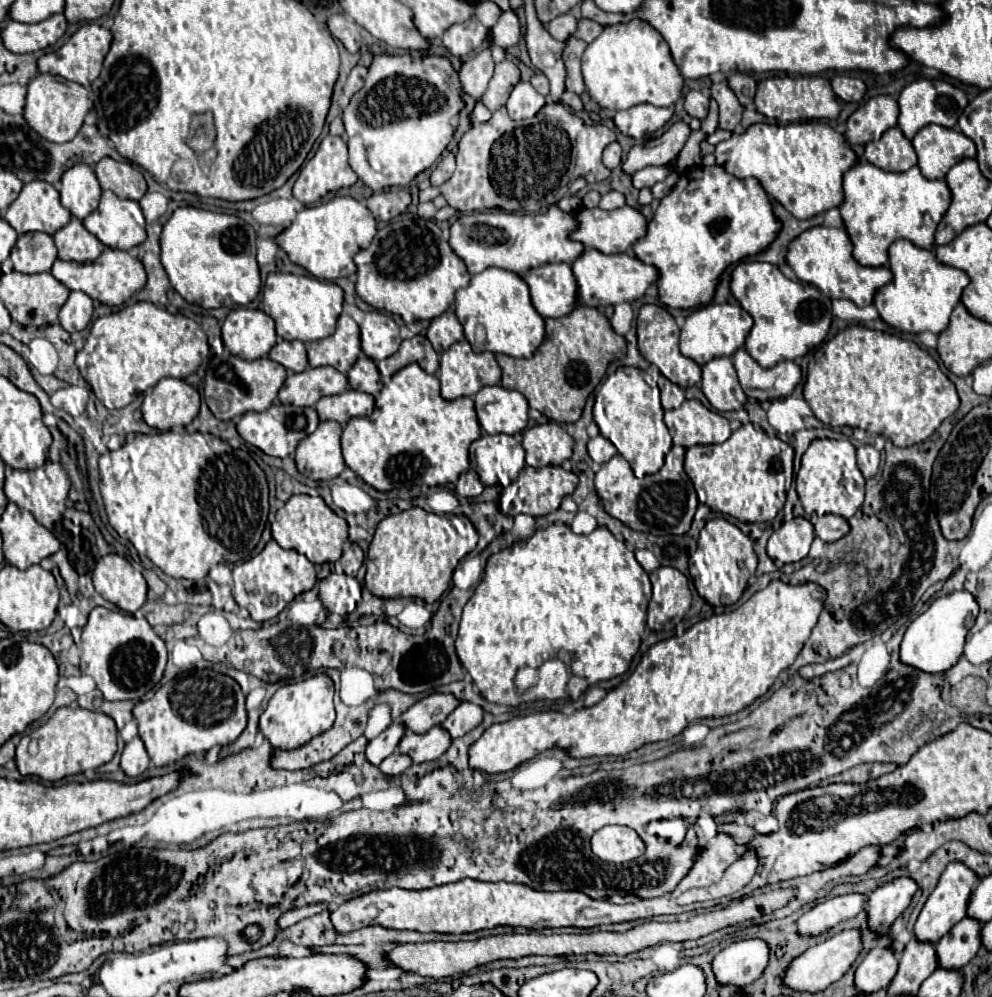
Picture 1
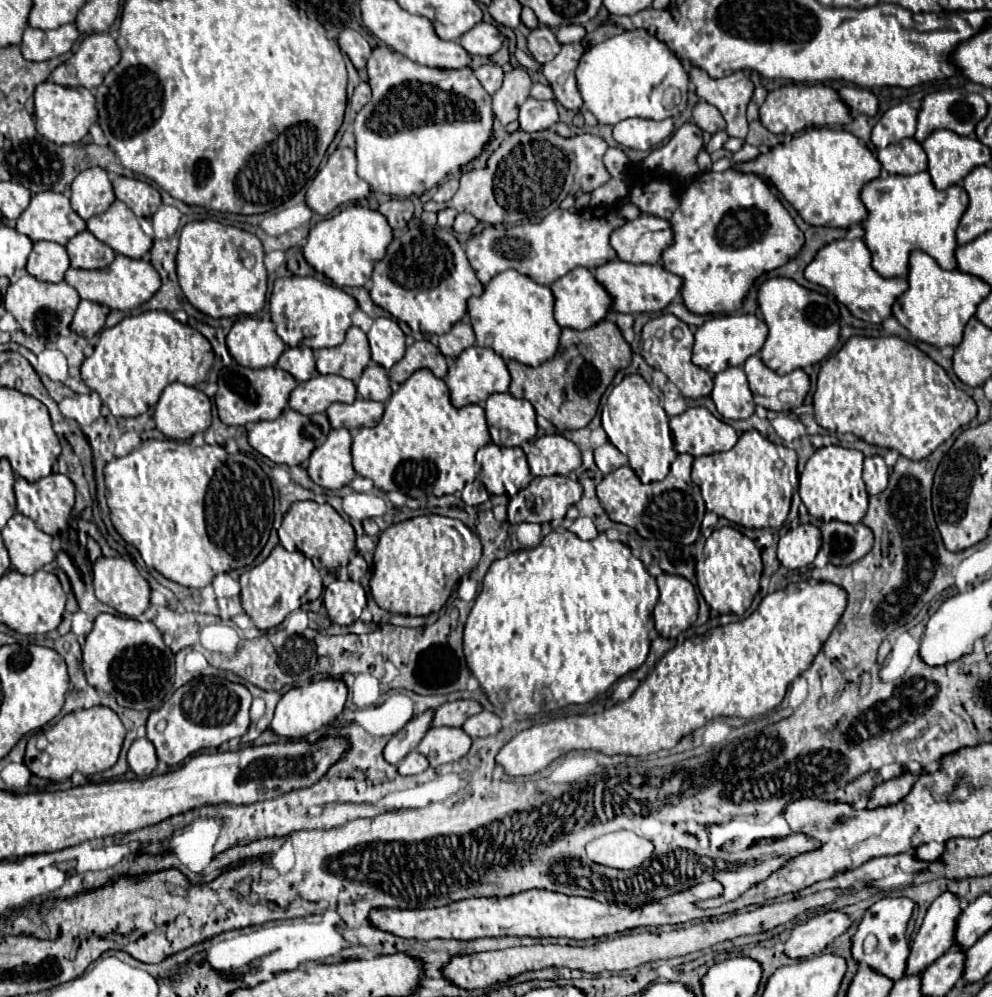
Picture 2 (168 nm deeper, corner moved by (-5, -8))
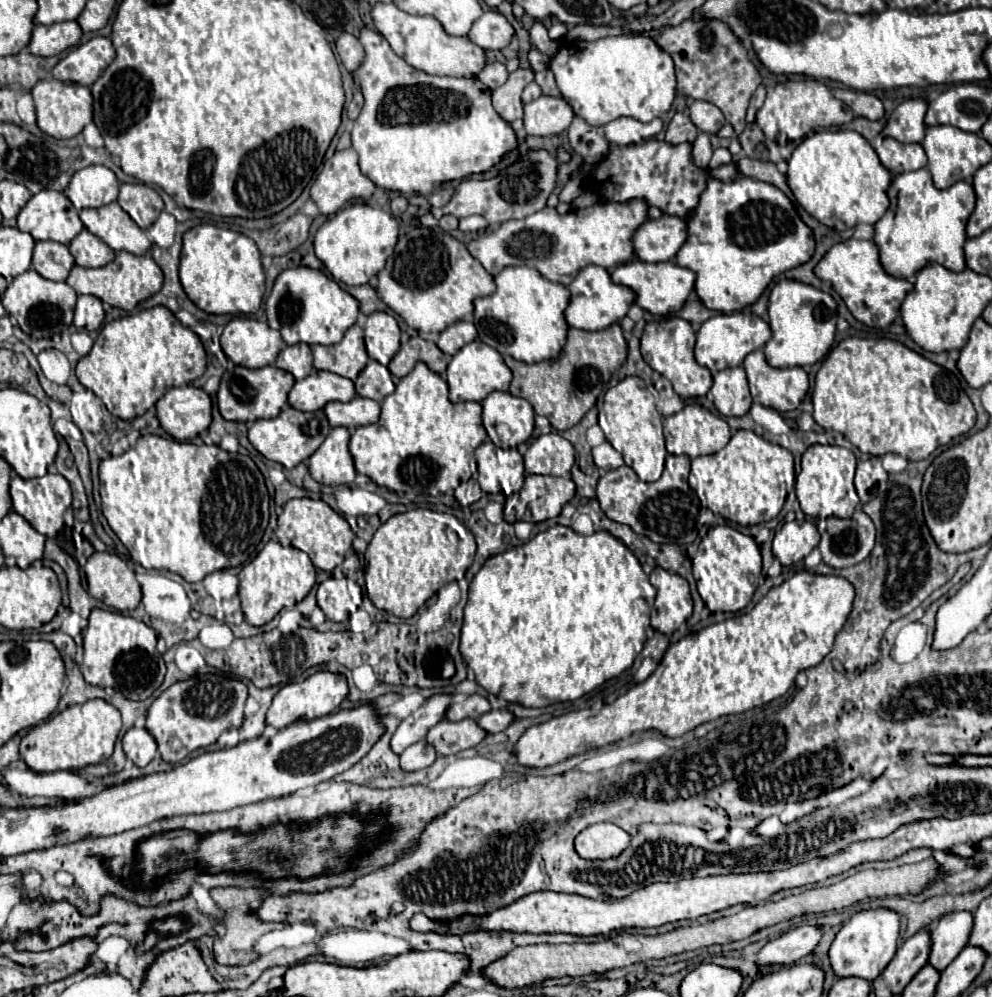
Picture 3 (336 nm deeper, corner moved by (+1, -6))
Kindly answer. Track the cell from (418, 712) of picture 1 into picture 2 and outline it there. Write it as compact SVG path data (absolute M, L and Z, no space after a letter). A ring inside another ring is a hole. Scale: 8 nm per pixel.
M450 701L450 703L444 703L440 705L436 711L434 711L434 719L432 719L432 725L430 727L460 727L470 715L476 715L480 713L482 707L478 701Z

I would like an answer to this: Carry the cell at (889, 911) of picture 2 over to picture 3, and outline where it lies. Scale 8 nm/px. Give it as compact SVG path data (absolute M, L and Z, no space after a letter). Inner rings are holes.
M874 909L874 911L860 911L856 913L834 937L830 945L830 963L832 971L838 979L842 977L860 977L866 981L874 981L884 967L890 963L890 959L896 953L898 947L898 915L890 909Z

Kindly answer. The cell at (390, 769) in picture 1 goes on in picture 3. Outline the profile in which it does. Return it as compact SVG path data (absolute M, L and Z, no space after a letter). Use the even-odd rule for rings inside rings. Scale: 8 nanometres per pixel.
M418 741L410 747L406 747L406 751L400 755L400 767L404 771L418 771L418 769L432 765L436 761L436 757L438 757L438 753L430 743Z

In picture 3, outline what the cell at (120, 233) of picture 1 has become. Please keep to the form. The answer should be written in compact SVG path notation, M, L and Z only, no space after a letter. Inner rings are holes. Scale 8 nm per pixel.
M116 201L100 209L82 209L80 219L90 233L100 237L114 251L144 255L152 247L146 231L140 229Z

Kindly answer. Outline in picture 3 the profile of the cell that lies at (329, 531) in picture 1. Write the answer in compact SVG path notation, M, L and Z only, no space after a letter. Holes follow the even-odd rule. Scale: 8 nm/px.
M290 499L278 517L274 535L281 545L296 547L308 553L314 567L324 571L332 571L344 561L346 553L352 547L352 539L356 537L348 521L320 499Z

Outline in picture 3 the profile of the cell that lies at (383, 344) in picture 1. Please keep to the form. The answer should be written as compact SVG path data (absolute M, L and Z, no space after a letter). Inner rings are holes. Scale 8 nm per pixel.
M376 311L368 315L364 333L366 333L368 355L378 363L388 365L400 347L400 327L396 319L388 313Z

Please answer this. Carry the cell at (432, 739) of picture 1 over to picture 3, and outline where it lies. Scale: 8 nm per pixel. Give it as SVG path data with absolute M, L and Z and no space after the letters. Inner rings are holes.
M462 719L462 721L440 721L436 727L432 727L426 735L426 741L438 749L440 755L456 755L462 749L476 747L488 733L474 721L474 719Z

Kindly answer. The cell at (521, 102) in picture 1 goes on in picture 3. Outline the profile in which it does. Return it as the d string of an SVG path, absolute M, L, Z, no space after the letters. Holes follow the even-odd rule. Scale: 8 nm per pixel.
M540 95L524 105L524 129L528 135L554 137L570 127L574 111L560 97Z

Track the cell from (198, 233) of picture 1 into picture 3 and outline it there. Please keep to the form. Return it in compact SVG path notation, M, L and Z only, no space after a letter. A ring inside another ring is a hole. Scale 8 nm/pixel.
M198 225L184 233L180 281L186 295L206 313L256 313L264 295L264 269L254 241L242 233L214 225Z

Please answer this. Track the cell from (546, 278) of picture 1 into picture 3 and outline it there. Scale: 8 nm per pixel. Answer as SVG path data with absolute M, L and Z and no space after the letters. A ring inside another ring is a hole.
M588 265L584 267L578 277L568 285L572 293L572 301L566 309L566 321L570 327L586 329L586 331L602 331L618 321L622 321L628 313L628 309L634 305L636 295L630 287L618 285L610 279L610 273L604 267Z

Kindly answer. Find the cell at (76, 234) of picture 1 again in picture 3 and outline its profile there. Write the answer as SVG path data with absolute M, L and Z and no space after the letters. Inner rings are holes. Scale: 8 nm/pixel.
M88 229L76 235L68 249L76 259L76 265L80 267L104 267L114 261L116 255L100 237L92 235Z

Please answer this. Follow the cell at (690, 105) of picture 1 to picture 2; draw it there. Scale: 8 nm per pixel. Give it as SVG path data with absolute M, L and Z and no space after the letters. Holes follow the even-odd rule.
M700 101L700 103L694 105L692 117L694 117L694 123L702 131L708 131L708 133L716 133L716 131L720 131L720 129L726 127L726 121L720 115L720 111L714 105L706 103L706 101Z

